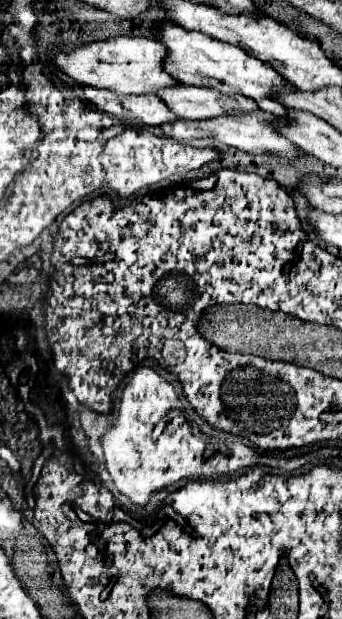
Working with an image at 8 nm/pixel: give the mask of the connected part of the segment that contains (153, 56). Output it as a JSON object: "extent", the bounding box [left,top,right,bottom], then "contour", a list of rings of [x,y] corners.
{"extent":[51,37,179,95],"contour":[[[113,37],[89,45],[79,45],[71,53],[53,51],[51,63],[73,77],[79,85],[109,89],[121,95],[155,95],[159,89],[179,85],[175,77],[165,73],[163,57],[167,57],[167,51],[163,49],[161,41],[147,37]]]}

